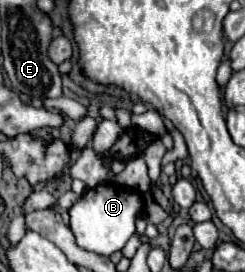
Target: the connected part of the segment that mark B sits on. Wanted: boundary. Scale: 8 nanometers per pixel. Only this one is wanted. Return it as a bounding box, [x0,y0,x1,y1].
[70,184,144,256]

